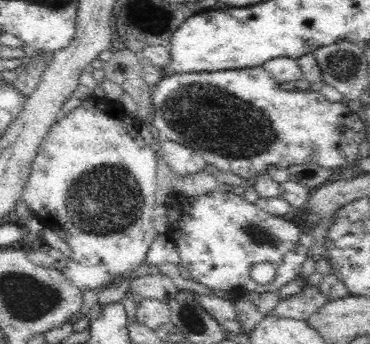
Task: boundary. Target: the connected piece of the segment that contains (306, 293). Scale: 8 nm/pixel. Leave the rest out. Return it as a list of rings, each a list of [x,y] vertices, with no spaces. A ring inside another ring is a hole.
[[[310,285],[293,296],[280,299],[269,313],[273,316],[308,320],[308,318],[313,313],[316,313],[327,301],[329,301],[329,296],[321,294],[318,286]]]

